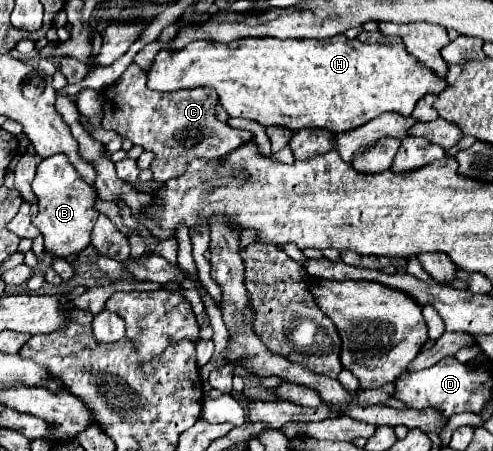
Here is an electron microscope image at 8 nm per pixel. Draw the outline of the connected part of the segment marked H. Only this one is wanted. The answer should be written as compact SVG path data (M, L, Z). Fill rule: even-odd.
M338 35L332 39L324 39L324 41L312 41L312 39L276 39L276 37L244 37L244 39L236 39L232 43L218 43L218 41L192 41L188 43L184 49L172 51L172 49L162 49L158 51L156 59L150 65L148 71L148 87L156 89L156 91L180 91L180 89L194 89L194 87L210 87L218 93L218 101L224 107L224 111L230 117L244 117L244 119L252 119L258 121L262 125L282 125L288 127L292 131L300 131L300 129L308 129L308 127L316 127L316 129L326 129L330 133L344 133L350 129L356 129L372 119L376 119L378 115L386 113L386 111L396 111L400 115L410 115L416 101L420 97L424 97L426 93L436 93L436 73L432 73L432 69L424 69L424 65L420 65L420 61L416 61L410 53L406 53L404 45L364 45L358 39L348 39L346 35Z

